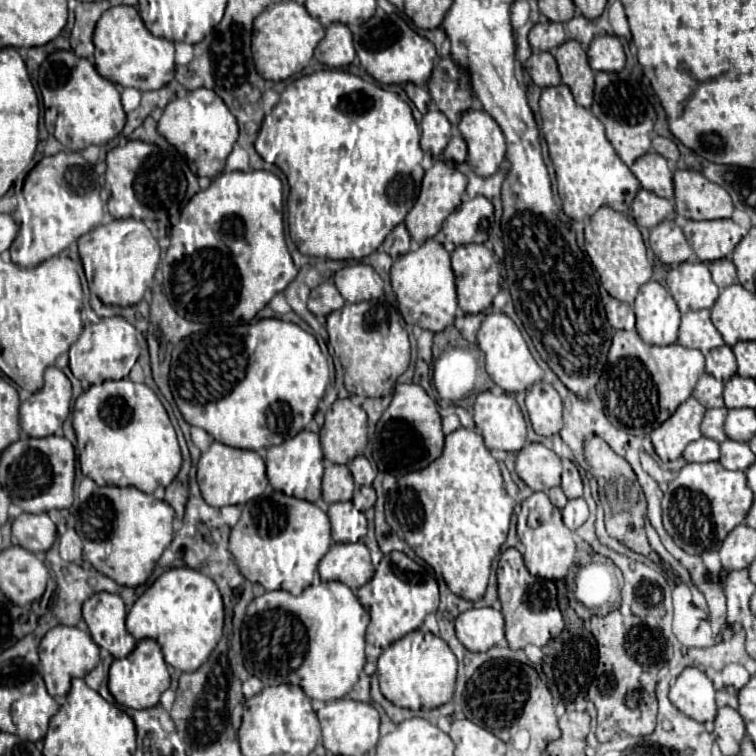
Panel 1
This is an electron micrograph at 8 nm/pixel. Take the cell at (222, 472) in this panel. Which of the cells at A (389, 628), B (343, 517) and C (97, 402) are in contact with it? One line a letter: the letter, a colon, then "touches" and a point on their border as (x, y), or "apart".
A: apart
B: apart
C: apart

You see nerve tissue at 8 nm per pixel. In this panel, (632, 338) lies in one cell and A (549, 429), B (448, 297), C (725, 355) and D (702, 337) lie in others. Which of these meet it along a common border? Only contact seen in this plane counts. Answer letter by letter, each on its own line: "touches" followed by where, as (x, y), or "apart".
A: apart
B: apart
C: touches (704, 363)
D: touches (691, 348)

